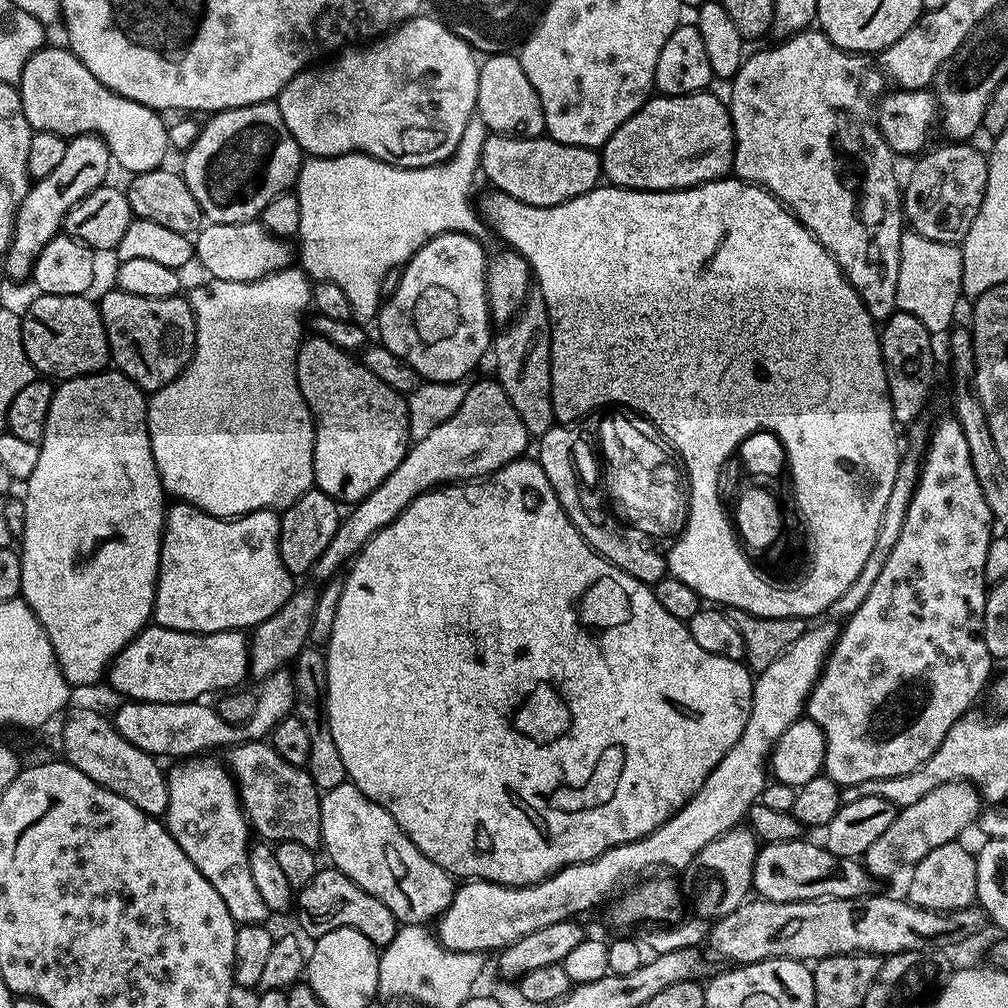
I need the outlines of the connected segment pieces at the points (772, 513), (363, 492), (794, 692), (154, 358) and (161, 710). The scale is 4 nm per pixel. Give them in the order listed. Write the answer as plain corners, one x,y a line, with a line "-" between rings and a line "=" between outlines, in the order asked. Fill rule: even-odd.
721,178
712,180
709,184
698,184
695,188
681,188
674,192
639,192
637,188
604,187
591,188
586,194
582,194
578,198
567,200
558,206
550,206
549,208
523,204
514,198
510,198
510,194
492,190
489,191
489,196
484,200
484,212
482,208
483,219
491,223
496,222
496,228
494,224
495,235
497,232
508,243
505,245
511,246
527,260
531,275
534,277
535,287
544,296
546,306
550,310
550,322
552,323
552,405
557,421
561,424
572,424
579,421
576,420
579,416
584,416
587,412
602,407
603,404
625,404
622,405
625,409
643,416
646,420
651,420
652,425
664,435
665,440
675,449
682,461
690,493
688,498
688,522
684,525
683,532
679,533
678,539
675,541
677,544
672,549
667,549
666,552
668,572
678,577
682,582
686,582
686,586
694,589
701,598
708,599
709,596
712,599
709,601
713,605
723,606
725,609
741,608
762,618
790,618
791,616
809,618
808,616
816,616
819,612
820,615
827,613
828,607
838,598
842,598
842,594
846,594
850,582
854,582
854,578
858,578
862,565
866,563
866,558
870,558
870,550
874,550
874,542
878,538
878,526
882,522
882,510
886,510
886,498
890,498
890,489
894,487
894,478
898,474
898,466
902,459
900,444
896,441
898,425
896,419
892,417
886,370
880,353
880,334
877,321
872,319
872,315
869,314
862,302
862,298
856,293
852,283
844,277
844,272
838,266
838,262
825,250
822,242
818,242
818,238
814,238
814,234
807,226
800,223
775,196
770,195
759,184
739,178
-
735,476
740,480
745,480
745,484
728,484
-
772,496
776,496
777,509
772,508
768,512
768,503
771,502
-
776,543
792,544
792,572
786,573
785,576
780,572
759,572
752,565
751,558
748,557
754,555
755,552
764,552
771,544
=
309,336
296,351
296,377
316,426
314,484
333,500
355,506
400,465
408,452
408,405
401,393
386,386
353,353
321,336
=
832,622
823,623
816,624
813,628
812,625
805,627
798,642
794,642
794,646
790,646
790,650
786,650
786,654
782,654
782,658
778,658
778,662
770,662
770,666
766,666
766,670
762,670
755,677
752,685
752,713
750,718
746,718
746,726
742,730
738,742
734,742
734,746
730,746
730,750
724,755
722,762
718,762
716,769
690,798
690,802
682,805
665,824
658,826
652,832
653,858
660,858
663,862
670,862
670,860
691,862
698,850
702,850
702,846
714,842
722,833
737,827
747,817
749,808
759,801
760,793
770,776
768,763
773,749
782,738
783,732
805,715
808,696
812,693
812,687
816,685
821,672
824,671
824,661
828,659
832,645
836,642
837,625
=
113,287
111,291
98,300
100,317
108,335
111,363
145,393
151,394
165,388
188,367
192,351
196,349
196,314
192,311
191,303
185,297
183,300
180,294
166,298
142,298
138,294
126,294
118,287
=
281,670
270,674
259,685
256,692
258,707
254,710
254,718
245,724
231,724
226,718
218,718
215,707
204,705
204,702
191,704
163,704
162,702
142,702
128,700
114,716
116,736
126,738
138,750
148,752
157,758
196,758
208,754
211,748
227,749
244,743
245,740
264,740
271,737
276,726
287,716
293,715
296,707
294,698
294,678
291,671

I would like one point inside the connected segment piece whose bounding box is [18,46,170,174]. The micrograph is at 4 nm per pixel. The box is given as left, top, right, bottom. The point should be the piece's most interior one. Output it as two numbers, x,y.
58,95

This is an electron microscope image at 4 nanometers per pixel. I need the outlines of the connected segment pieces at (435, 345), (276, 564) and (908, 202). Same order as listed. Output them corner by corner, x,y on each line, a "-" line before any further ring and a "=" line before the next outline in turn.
444,232
427,240
403,265
399,273
400,281
392,292
392,297
383,301
378,313
380,324
379,343
383,344
398,358
402,358
428,382
449,384
452,380
464,380
467,372
472,372
480,364
484,355
489,355
494,344
494,321
488,311
488,291
486,290
486,270
488,256
485,245
472,236
461,232
=
176,502
167,509
164,517
164,534
160,538
160,572
156,575
156,604
152,608
155,623
161,628
173,628
179,632
227,632
240,630
247,626
255,626
270,618
292,597
294,591
293,573
282,562
280,557
280,516
275,511
247,512
244,516
225,518
211,516
209,512
203,512
192,504
=
944,142
941,148
933,147
917,159
921,160
913,166
908,180
906,176
906,183
902,188
902,211
911,231
923,238
933,239
934,242
959,245
964,241
982,206
988,185
988,156
970,145
968,142

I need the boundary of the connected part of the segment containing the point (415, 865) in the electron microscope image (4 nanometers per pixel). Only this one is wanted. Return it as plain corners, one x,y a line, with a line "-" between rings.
345,782
327,789
320,797
320,843
323,851
328,851
331,867
349,876
354,883
362,886
366,894
374,894
378,902
388,906
396,915
397,921
404,926
420,926
422,919
422,902
434,902
434,914
437,918
444,915
454,895
453,877
442,866
438,866
394,822
394,818
378,802
366,798
362,790
351,782

